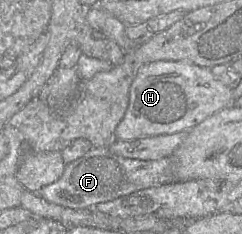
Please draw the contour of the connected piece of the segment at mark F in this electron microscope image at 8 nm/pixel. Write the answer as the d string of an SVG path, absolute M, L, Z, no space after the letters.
M94 147L84 156L66 164L61 178L43 187L38 193L50 203L73 209L86 209L144 189L172 183L175 180L169 157L143 161L116 155L108 147Z

